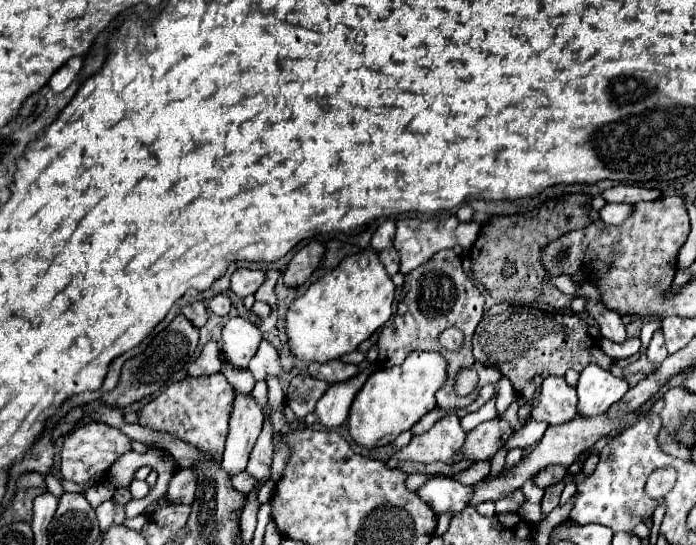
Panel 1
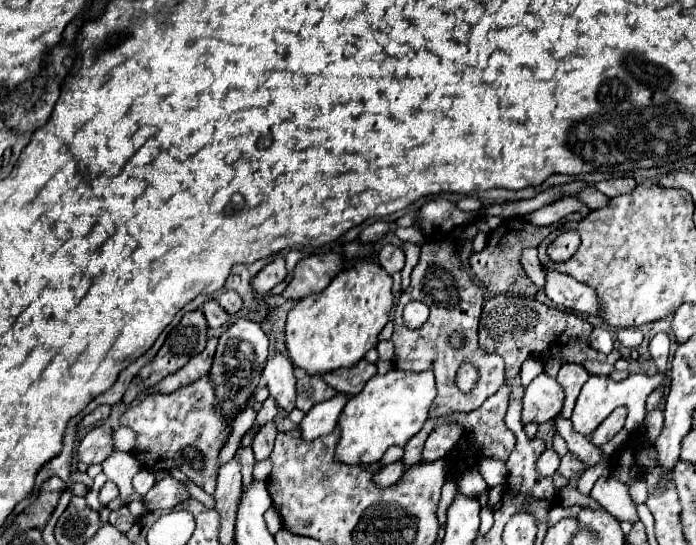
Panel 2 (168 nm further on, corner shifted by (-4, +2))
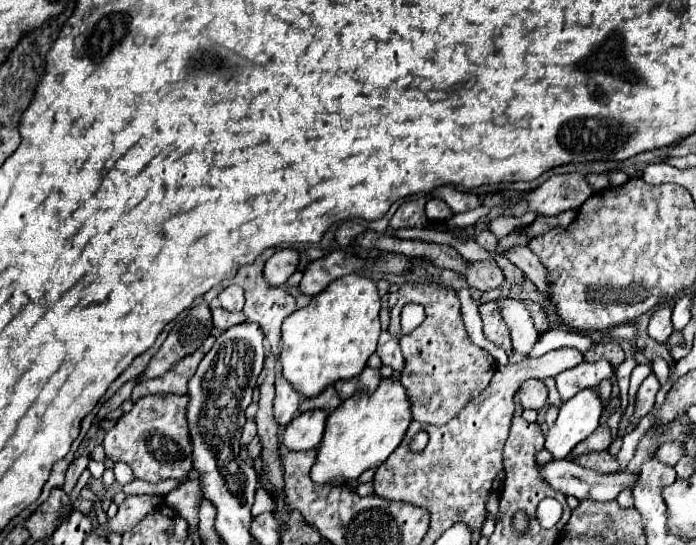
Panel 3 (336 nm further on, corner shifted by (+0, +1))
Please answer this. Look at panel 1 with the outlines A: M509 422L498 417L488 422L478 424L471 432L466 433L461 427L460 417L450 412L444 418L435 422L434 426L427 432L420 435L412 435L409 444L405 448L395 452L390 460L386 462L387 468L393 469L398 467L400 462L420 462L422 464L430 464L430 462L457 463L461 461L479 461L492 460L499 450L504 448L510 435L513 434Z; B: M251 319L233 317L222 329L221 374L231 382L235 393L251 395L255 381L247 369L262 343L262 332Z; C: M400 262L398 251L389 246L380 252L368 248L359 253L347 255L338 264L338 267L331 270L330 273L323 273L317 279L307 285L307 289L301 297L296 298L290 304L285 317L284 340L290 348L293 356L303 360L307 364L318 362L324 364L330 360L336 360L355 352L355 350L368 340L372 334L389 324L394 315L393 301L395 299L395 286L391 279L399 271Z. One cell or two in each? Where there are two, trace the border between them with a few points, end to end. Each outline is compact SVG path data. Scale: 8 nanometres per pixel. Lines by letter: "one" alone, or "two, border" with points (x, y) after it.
A: two, border (467, 433), (462, 445), (453, 455), (452, 461)
B: two, border (222, 358), (234, 367), (246, 369)
C: two, border (377, 252), (377, 258), (390, 277)

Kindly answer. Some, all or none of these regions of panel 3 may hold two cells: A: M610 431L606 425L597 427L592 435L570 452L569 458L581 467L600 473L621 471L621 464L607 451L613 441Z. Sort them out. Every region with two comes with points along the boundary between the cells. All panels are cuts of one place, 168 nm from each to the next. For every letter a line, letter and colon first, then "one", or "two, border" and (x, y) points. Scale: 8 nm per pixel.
A: two, border (606, 450), (581, 454), (571, 459)

